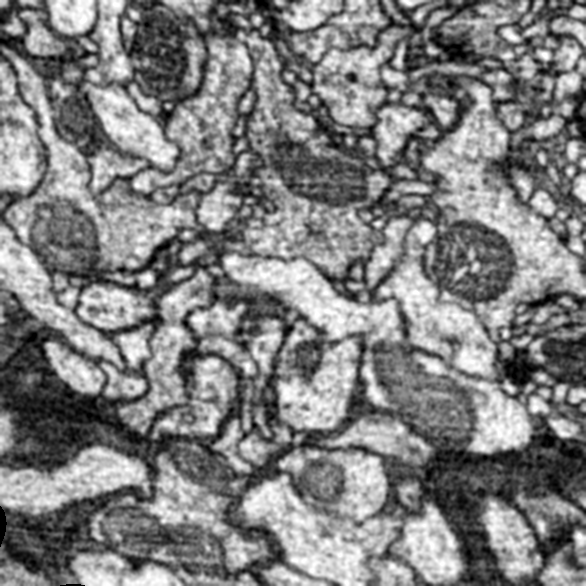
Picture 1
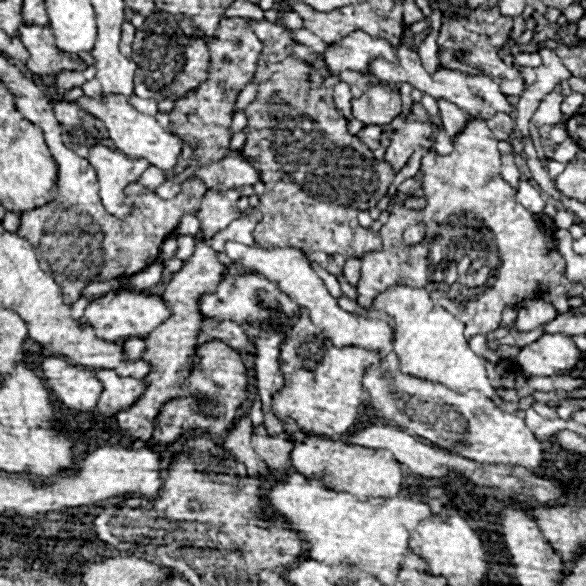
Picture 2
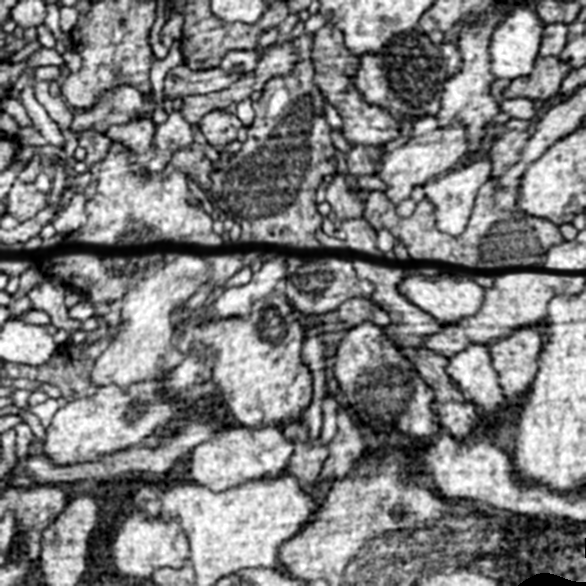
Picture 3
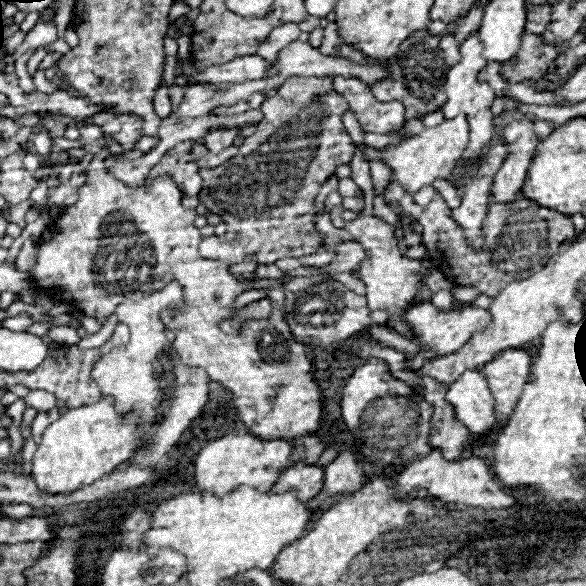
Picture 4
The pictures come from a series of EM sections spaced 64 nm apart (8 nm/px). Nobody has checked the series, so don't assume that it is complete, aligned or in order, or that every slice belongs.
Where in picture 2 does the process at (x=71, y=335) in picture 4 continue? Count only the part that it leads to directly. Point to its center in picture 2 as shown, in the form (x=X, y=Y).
(x=528, y=315)

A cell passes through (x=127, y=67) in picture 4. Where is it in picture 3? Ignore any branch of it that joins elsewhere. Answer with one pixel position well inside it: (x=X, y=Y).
(x=114, y=38)

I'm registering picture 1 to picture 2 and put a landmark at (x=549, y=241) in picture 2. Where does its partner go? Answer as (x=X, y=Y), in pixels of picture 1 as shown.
(x=562, y=248)

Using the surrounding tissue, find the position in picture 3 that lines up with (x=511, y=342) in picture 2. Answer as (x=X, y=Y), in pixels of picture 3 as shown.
(x=69, y=331)

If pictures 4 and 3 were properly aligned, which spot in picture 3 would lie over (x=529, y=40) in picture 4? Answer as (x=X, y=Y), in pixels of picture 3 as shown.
(x=540, y=63)

